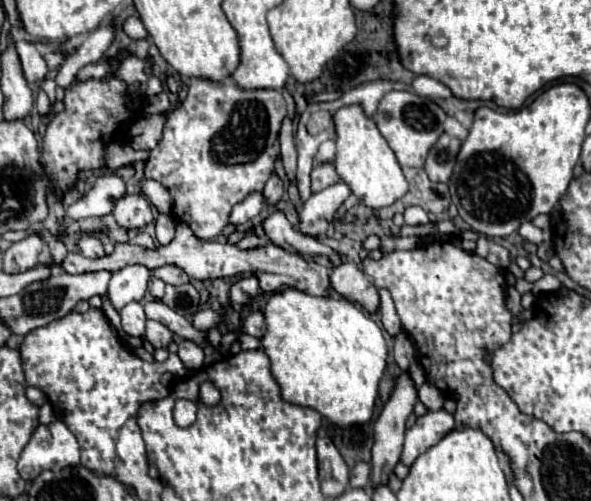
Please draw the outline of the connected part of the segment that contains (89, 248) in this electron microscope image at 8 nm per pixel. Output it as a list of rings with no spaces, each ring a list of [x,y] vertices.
[[[82,236],[80,240],[76,240],[76,246],[80,250],[80,254],[88,256],[88,258],[100,258],[104,256],[104,248],[102,248],[102,242],[96,238],[96,236]]]

